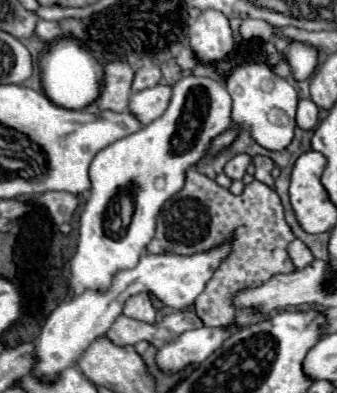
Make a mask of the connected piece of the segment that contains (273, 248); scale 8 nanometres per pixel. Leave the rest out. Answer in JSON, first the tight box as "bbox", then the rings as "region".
{"bbox":[148,168,294,326],"region":[[[190,168],[186,172],[184,188],[162,206],[162,212],[156,220],[156,234],[148,244],[148,252],[192,256],[230,242],[228,256],[212,274],[210,282],[206,284],[206,292],[202,292],[194,302],[196,314],[204,326],[228,326],[236,312],[232,298],[238,292],[258,288],[274,274],[294,270],[294,264],[286,252],[292,240],[294,234],[284,220],[280,198],[266,184],[254,180],[240,196],[234,196],[230,190]]]}

